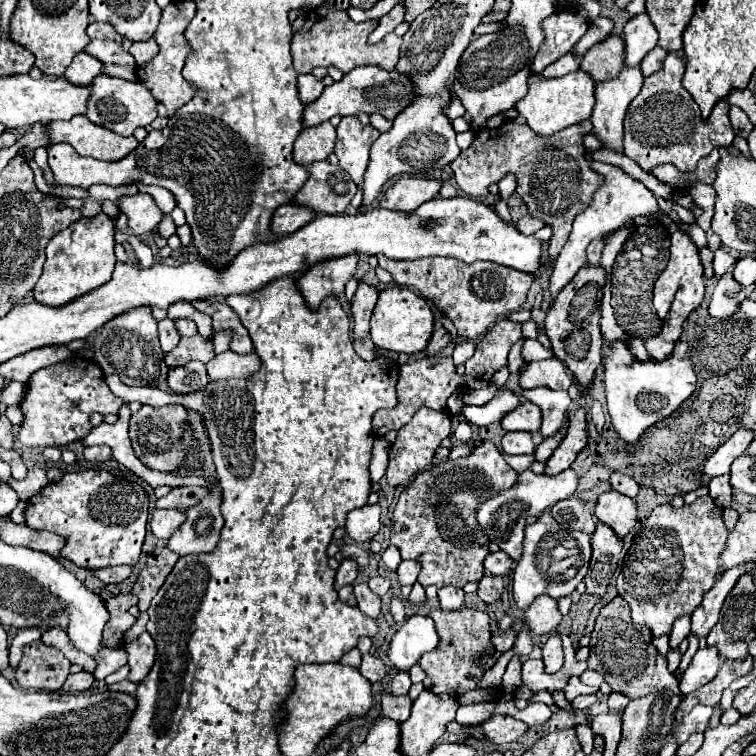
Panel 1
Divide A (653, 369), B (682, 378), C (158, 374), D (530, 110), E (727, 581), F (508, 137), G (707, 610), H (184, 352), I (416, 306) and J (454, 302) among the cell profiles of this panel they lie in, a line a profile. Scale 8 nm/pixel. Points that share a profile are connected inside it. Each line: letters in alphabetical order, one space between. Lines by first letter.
A B
C
D
E G
F
H
I
J

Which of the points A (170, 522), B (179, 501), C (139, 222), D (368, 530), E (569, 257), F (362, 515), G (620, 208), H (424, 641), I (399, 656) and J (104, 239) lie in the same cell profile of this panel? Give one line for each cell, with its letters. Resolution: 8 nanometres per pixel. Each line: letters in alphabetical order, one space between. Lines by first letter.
A
B
C
D F
E G
H I
J

